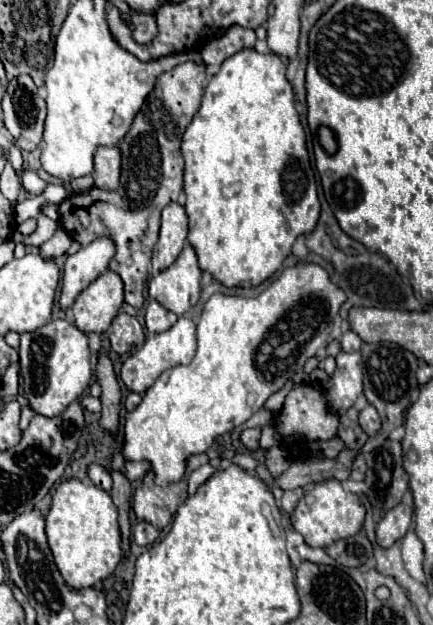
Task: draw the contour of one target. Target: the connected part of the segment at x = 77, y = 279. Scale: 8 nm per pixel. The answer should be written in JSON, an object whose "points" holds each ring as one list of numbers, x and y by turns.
{"points":[[101,236,91,244,83,246,77,254,69,256,63,268,63,290,61,308,69,308,83,288,87,288,95,278,99,278,115,256,115,242,109,236]]}

